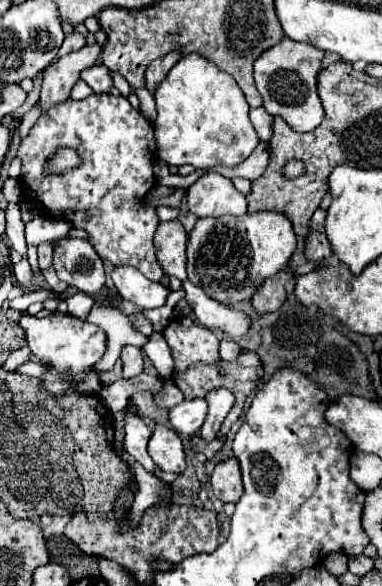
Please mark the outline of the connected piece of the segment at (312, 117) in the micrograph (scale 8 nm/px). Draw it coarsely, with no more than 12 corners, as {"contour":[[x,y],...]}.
{"contour":[[284,39],[254,63],[264,109],[298,133],[324,119],[324,51]]}

